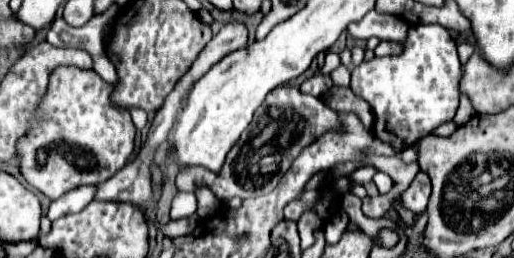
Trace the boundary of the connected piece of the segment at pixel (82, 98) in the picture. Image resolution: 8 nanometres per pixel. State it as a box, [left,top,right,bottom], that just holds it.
[16,66,136,200]

